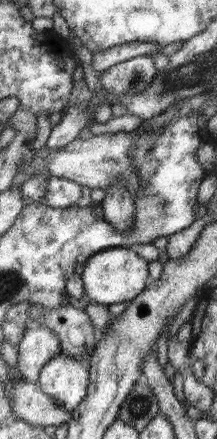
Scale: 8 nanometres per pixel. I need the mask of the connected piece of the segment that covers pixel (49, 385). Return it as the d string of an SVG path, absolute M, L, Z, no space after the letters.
M60 352L40 370L37 383L55 406L73 411L87 394L88 363Z

